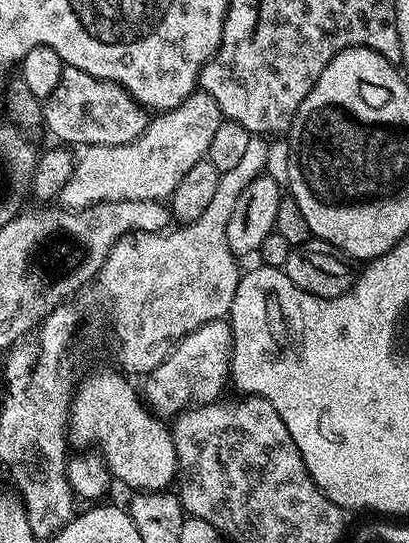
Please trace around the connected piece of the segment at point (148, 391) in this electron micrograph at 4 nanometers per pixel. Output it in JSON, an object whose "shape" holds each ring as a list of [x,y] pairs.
{"shape":[[[227,319],[208,322],[181,338],[170,354],[145,375],[142,396],[156,416],[170,420],[191,407],[215,403],[227,387],[232,365],[233,332]]]}

